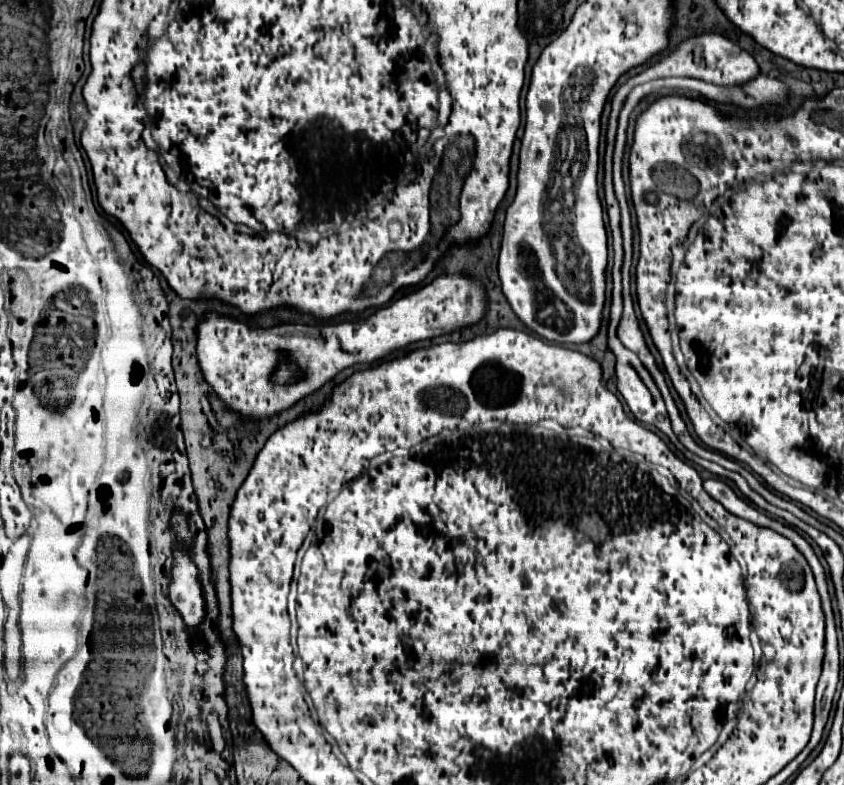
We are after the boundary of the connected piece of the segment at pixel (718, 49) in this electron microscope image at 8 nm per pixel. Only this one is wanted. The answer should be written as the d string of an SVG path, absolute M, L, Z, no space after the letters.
M706 33L706 35L698 35L692 39L686 39L680 43L680 47L664 57L660 63L648 67L646 71L642 71L640 75L632 77L630 81L626 81L614 95L612 99L612 111L610 111L610 121L607 126L607 146L604 155L604 195L606 195L606 205L608 205L608 217L610 217L610 227L612 227L612 237L614 237L614 263L618 263L618 267L622 267L624 261L624 249L622 249L622 231L620 231L620 207L618 207L618 199L614 195L614 185L612 181L612 164L613 151L618 129L618 115L622 111L622 105L628 97L628 93L646 81L652 79L664 79L664 77L692 77L692 79L700 79L706 83L714 83L714 85L722 85L722 87L742 87L748 81L756 79L760 75L760 67L754 61L754 57L750 53L746 53L744 49L740 49L738 45L734 45L730 39L716 35L716 33Z

